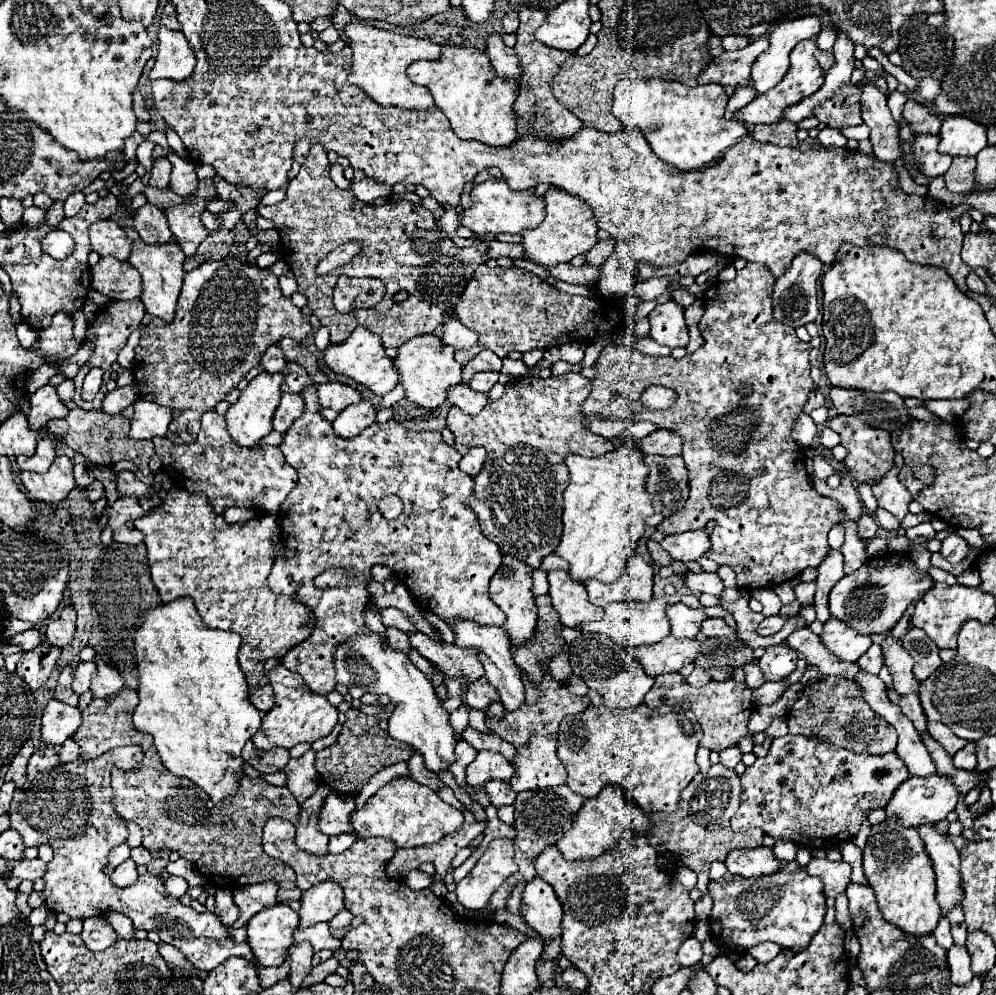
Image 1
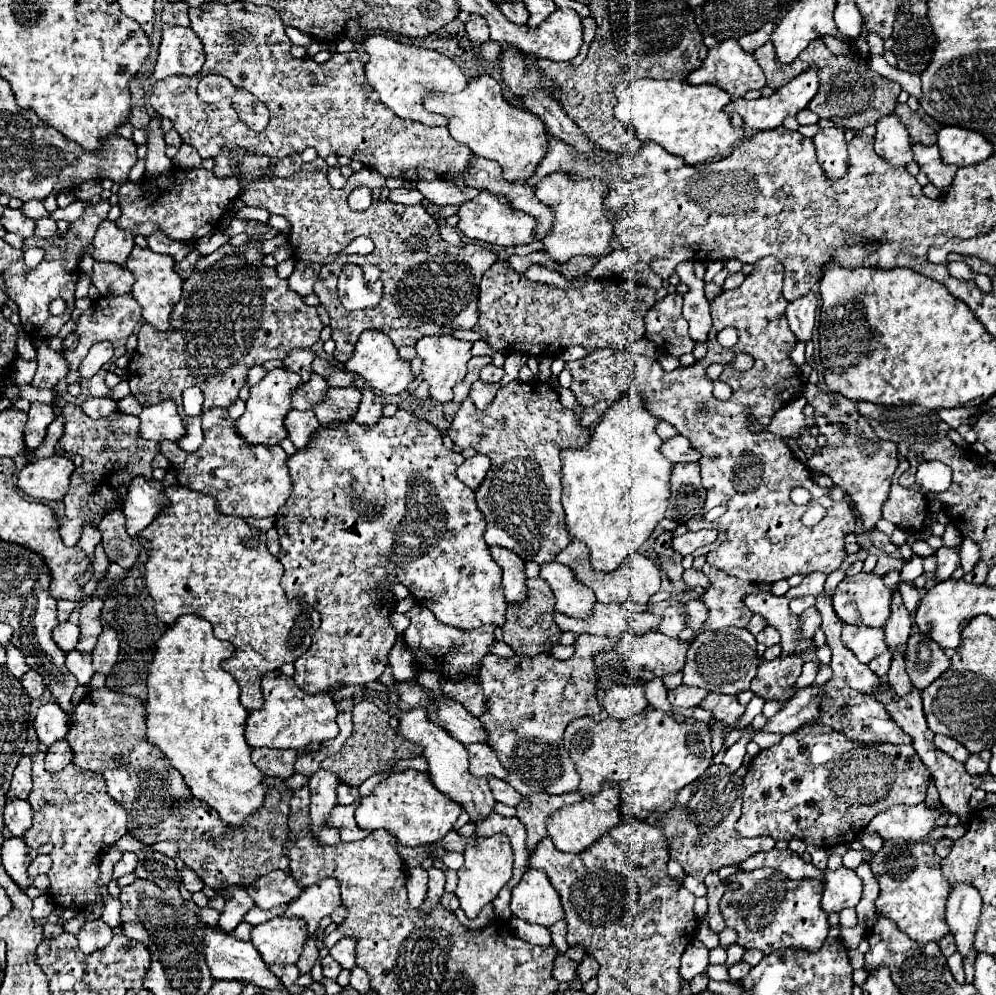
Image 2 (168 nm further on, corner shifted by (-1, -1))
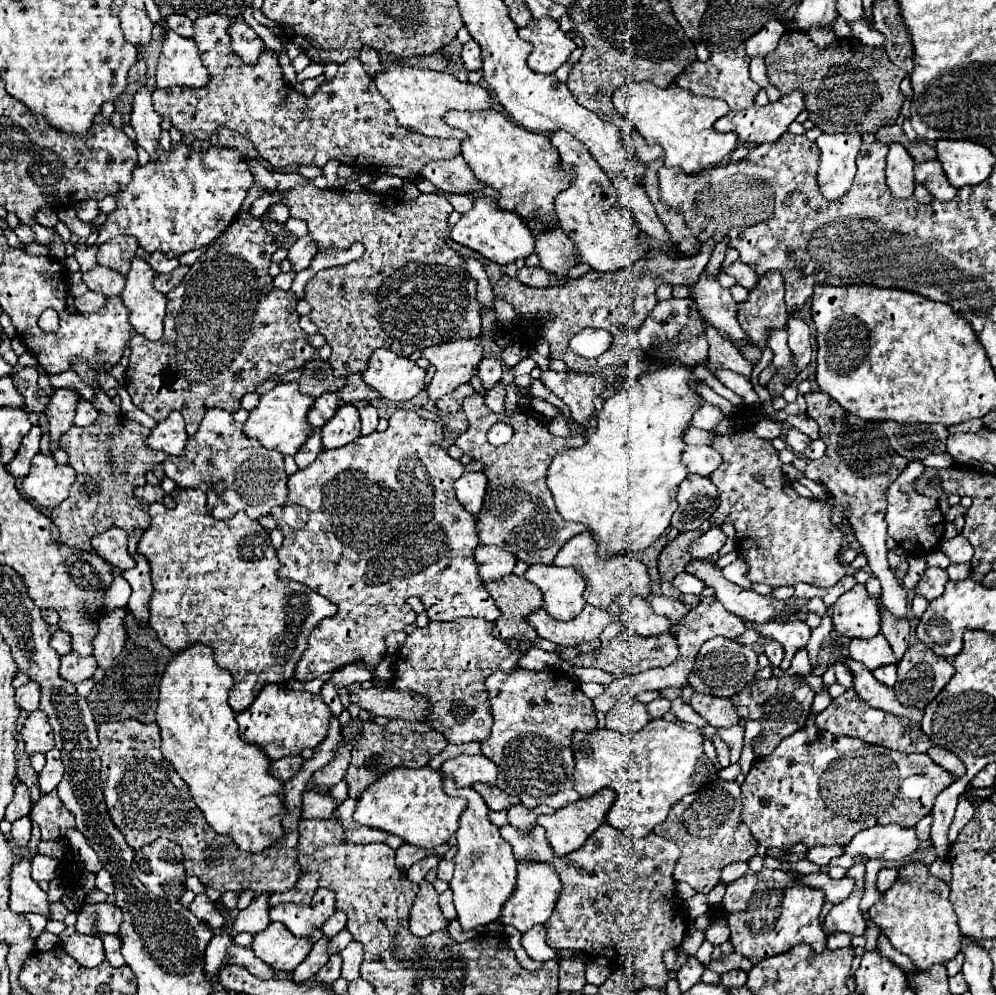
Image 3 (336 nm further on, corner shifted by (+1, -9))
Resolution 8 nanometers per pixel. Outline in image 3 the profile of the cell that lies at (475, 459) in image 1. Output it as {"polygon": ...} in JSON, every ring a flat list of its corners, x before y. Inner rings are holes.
{"polygon":[[484,471,476,473,464,473,460,479,454,481,454,491,458,501,464,505,466,511,472,515,478,515,482,507,482,499,486,493,486,475]]}

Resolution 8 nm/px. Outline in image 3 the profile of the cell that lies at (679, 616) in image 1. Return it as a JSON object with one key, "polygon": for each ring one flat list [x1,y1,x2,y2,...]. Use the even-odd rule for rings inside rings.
{"polygon":[[618,595,614,601,624,609,624,613,620,615,620,621,624,625,636,629,638,635,652,637,652,635,660,635,660,633,670,629,668,619,656,615,648,601,638,599,636,595,632,595,632,597,630,595]]}

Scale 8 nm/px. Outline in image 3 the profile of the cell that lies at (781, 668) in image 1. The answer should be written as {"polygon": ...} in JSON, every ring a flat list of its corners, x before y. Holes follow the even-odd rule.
{"polygon":[[800,675,756,679,754,683,746,685,738,695,732,697,732,703,742,719,758,719,762,723,762,735,766,735,766,743,762,743,762,747,754,747,756,757,766,757,784,737,802,729,808,719,812,701,814,691,810,691,810,685]]}

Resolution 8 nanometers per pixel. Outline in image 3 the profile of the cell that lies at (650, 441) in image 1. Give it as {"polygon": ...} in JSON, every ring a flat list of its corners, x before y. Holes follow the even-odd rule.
{"polygon":[[692,445,682,453,682,463,686,465,688,473,698,473,702,477,708,477,720,461,722,457,708,445]]}

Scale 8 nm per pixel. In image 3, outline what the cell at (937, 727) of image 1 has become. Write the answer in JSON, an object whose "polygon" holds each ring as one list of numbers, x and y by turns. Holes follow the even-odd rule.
{"polygon":[[932,745,926,753,928,753,928,757,930,757,936,765,940,765,942,769,946,769,946,771,952,773,954,777,962,777,962,775,966,773,964,763,962,763,954,753,950,753,948,749,942,749,942,747,938,747,938,745]]}

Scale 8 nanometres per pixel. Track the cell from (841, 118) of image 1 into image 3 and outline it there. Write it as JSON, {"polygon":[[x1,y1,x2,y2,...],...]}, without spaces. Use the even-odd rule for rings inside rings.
{"polygon":[[788,29,786,35,782,35,778,47,764,57,764,63,770,85,776,87,782,95,794,89,804,93,810,121,824,133,876,133,880,127,896,123,900,107,906,99,900,91,900,81,906,77,906,73,888,61,888,55,882,47,868,47,858,39,838,39,832,47,820,49,806,33]]}

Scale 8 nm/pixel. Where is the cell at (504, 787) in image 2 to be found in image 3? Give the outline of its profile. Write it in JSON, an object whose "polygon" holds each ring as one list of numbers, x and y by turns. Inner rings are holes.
{"polygon":[[476,783,474,789,486,799,486,805,492,809,492,811,502,811,502,809,510,809,512,805,518,805,520,799,518,797,512,797,508,793,504,793,502,789,494,787,494,785,480,785]]}

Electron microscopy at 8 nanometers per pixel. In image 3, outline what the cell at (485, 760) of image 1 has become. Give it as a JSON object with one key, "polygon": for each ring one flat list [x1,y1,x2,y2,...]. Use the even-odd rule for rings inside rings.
{"polygon":[[458,755,442,763,442,771,450,771,458,787,470,787,474,783,496,785,498,767,484,755]]}

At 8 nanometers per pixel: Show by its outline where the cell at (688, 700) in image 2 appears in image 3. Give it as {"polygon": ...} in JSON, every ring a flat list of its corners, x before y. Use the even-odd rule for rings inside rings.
{"polygon":[[658,697,658,699,654,699,652,703,648,703,648,705,646,705,646,709,648,709,648,713,650,713,650,717,652,717,652,719,662,717,664,713,668,713,668,711,670,711,670,699]]}

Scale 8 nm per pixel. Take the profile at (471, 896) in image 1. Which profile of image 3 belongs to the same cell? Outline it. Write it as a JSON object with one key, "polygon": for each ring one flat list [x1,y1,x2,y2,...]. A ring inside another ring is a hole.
{"polygon":[[442,773,442,787,448,795,464,797,468,801,466,811,460,817,460,827,456,831,458,837,458,853,452,859,456,865,454,877,450,881,450,889,454,891,454,905,458,913,458,921,462,929,476,929,478,925,488,925,500,917,502,905,510,897,516,887,516,865,518,861,512,855,512,847,508,841,500,837,498,827,488,819,490,809,478,791,472,787,456,787,454,777]]}

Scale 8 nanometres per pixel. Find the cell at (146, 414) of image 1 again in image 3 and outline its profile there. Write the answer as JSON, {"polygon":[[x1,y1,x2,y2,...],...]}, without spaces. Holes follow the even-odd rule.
{"polygon":[[172,411,164,421,156,423,146,439,146,445,154,451,164,451,168,455,182,455,186,439,188,435,184,429,184,419,178,411]]}

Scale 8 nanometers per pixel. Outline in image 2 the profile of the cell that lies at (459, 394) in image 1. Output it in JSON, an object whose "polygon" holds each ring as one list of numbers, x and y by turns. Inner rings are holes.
{"polygon":[[476,381,470,389,470,399,476,403,476,407,480,409,486,409,492,399,496,397,496,391,500,389,500,383,482,383,482,381]]}

